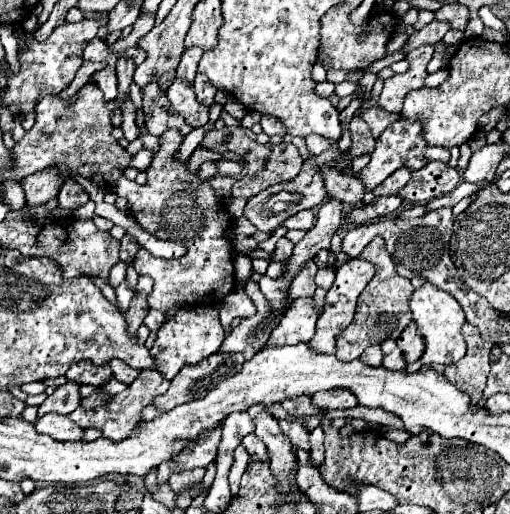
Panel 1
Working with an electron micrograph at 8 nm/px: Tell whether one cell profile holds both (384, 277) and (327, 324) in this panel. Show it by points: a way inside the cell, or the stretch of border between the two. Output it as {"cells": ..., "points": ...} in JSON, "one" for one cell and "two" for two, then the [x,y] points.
{"cells":"two","points":[[335,343],[336,337],[346,327],[351,325],[353,316],[356,314],[357,298],[360,297],[365,286],[375,275],[375,267],[370,264]]}

